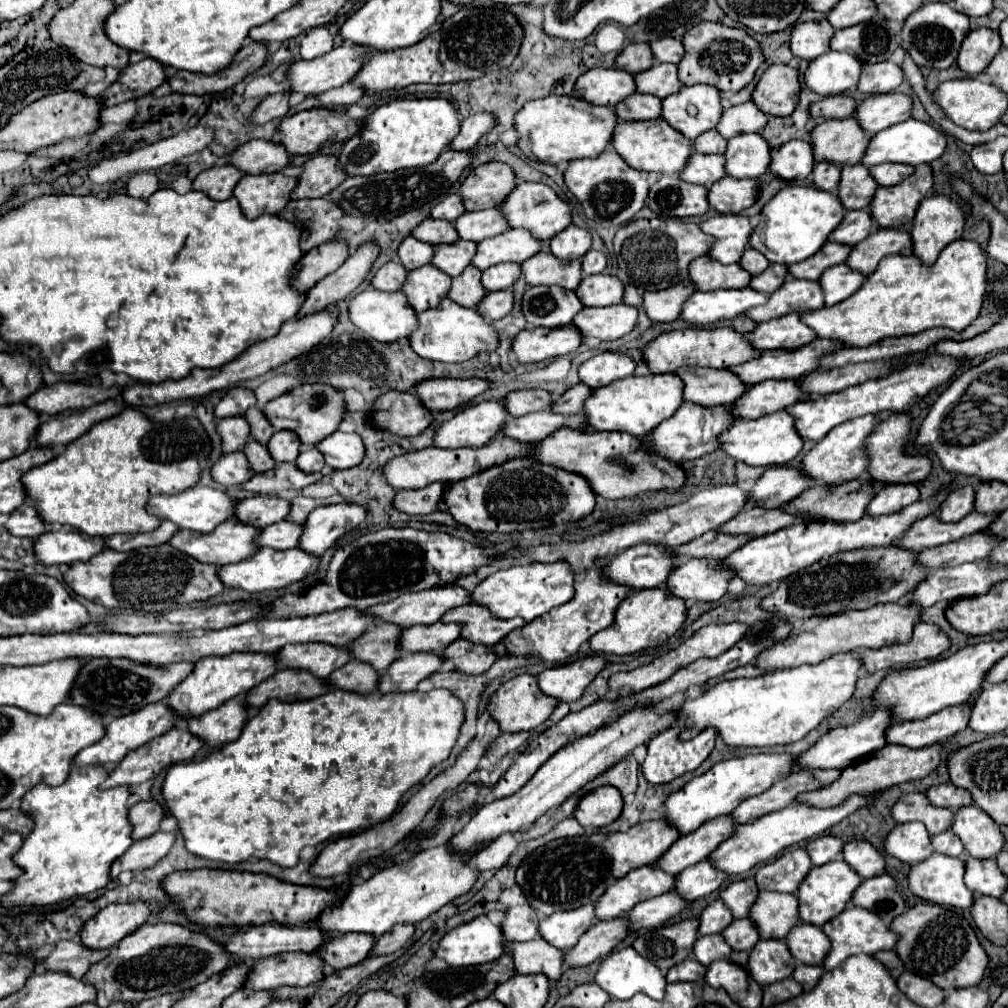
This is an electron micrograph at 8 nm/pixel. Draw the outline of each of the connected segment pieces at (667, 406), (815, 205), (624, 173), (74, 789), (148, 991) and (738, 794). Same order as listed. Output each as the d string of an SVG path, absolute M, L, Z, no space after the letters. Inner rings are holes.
M645 375L627 377L623 381L613 381L585 401L585 413L589 415L589 425L595 431L627 431L631 435L647 435L661 421L669 419L683 403L683 381L677 375Z
M785 187L781 189L761 211L763 225L751 235L751 245L761 251L771 263L795 265L799 261L815 255L825 243L835 227L843 221L845 207L837 193L821 191L817 187Z
M615 149L603 151L597 159L575 159L565 171L565 183L569 191L581 201L583 211L589 219L601 227L625 225L643 205L649 193L647 173L629 167Z
M99 765L71 767L63 785L51 787L41 783L25 793L19 809L33 819L35 827L15 853L15 865L23 869L23 875L13 879L11 891L1 897L3 909L47 907L73 895L83 897L107 885L111 863L131 847L133 839L125 805L129 789L115 787L101 791L99 785L105 777L107 771Z
M145 923L135 933L119 941L117 951L111 949L103 961L91 965L83 975L83 981L91 981L97 991L95 1003L107 1007L111 1001L133 1001L159 997L165 993L185 991L211 975L221 973L229 963L243 963L223 949L223 945L213 943L201 933L191 933L181 925L163 925L163 923ZM115 995L123 995L115 999Z
M755 753L721 761L713 765L705 775L693 777L681 791L669 795L665 801L667 821L677 827L681 835L687 835L701 827L705 821L731 813L731 809L737 809L739 803L743 803L747 797L759 795L775 785L775 781L787 777L795 767L795 757L797 755L791 753Z

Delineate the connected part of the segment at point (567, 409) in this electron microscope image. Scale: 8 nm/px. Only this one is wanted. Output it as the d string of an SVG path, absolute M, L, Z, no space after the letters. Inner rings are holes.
M577 383L575 387L571 387L569 391L565 391L555 403L553 403L553 411L555 413L563 413L563 415L575 415L583 411L583 401L591 395L591 387Z

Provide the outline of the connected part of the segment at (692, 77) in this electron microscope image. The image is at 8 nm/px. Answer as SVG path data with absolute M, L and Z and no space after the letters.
M699 23L685 37L685 55L679 63L679 79L683 85L705 83L717 87L721 93L735 93L749 85L757 67L763 63L763 53L757 57L757 41L745 29L725 27L723 23Z

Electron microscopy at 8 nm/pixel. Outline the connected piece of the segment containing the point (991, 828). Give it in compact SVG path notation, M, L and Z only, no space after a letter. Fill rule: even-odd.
M977 805L961 807L951 827L965 845L965 851L977 859L993 859L1005 845L999 825Z

